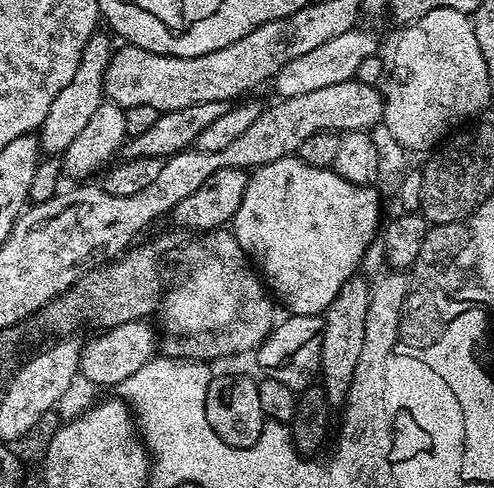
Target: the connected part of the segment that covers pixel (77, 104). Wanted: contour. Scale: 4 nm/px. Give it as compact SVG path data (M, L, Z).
M95 32L84 44L84 56L80 56L80 68L72 75L69 82L61 92L52 100L48 108L48 116L44 116L44 124L40 131L40 150L46 156L60 156L76 140L76 135L92 120L96 108L100 108L104 101L104 72L108 72L110 58L114 55L115 47L110 46L109 33Z

